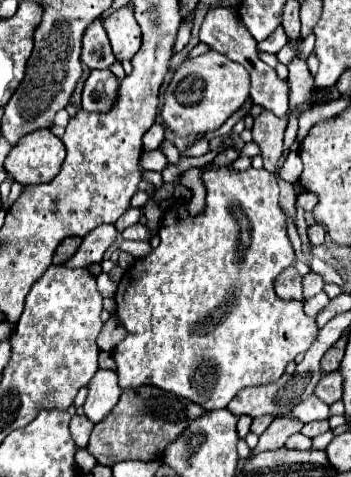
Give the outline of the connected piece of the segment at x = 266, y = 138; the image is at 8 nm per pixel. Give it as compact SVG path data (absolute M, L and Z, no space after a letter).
M263 110L253 124L253 142L259 146L261 156L265 160L265 170L275 172L277 162L283 154L283 136L289 122L291 110L287 110L285 118L275 116L271 110Z

